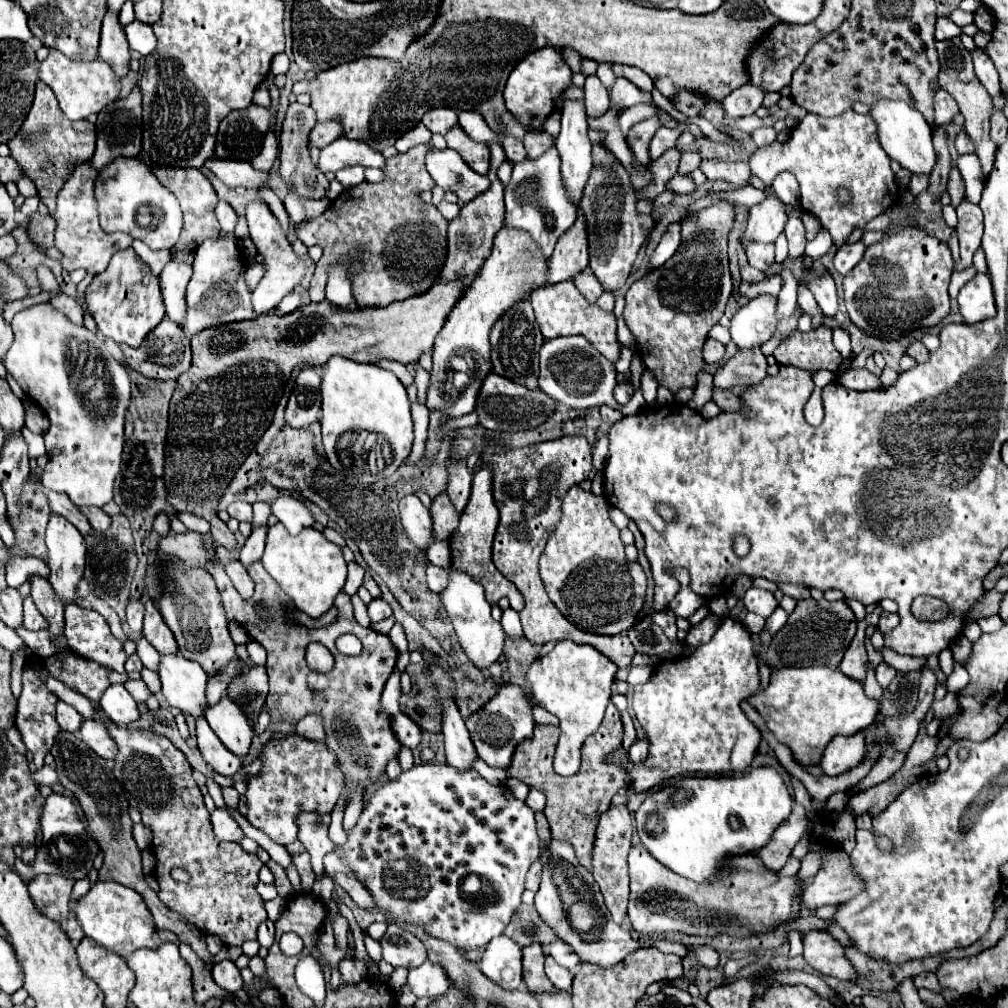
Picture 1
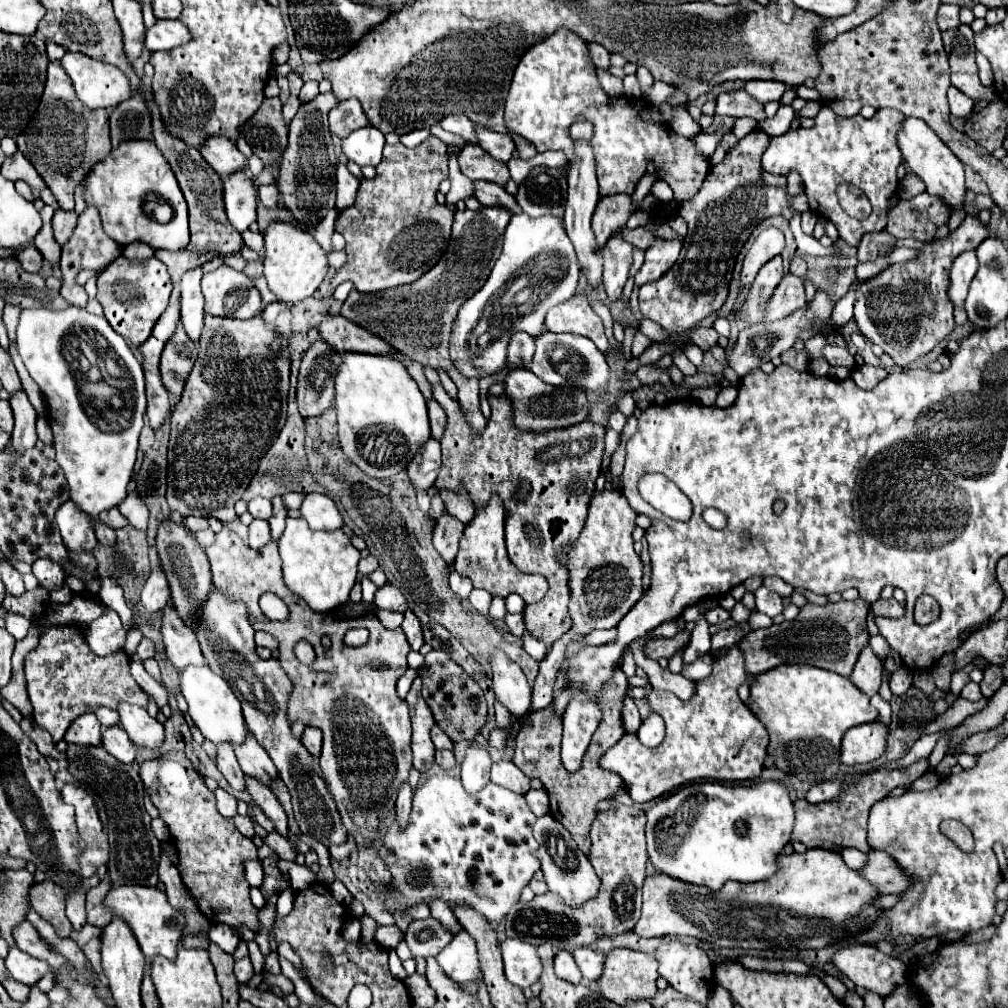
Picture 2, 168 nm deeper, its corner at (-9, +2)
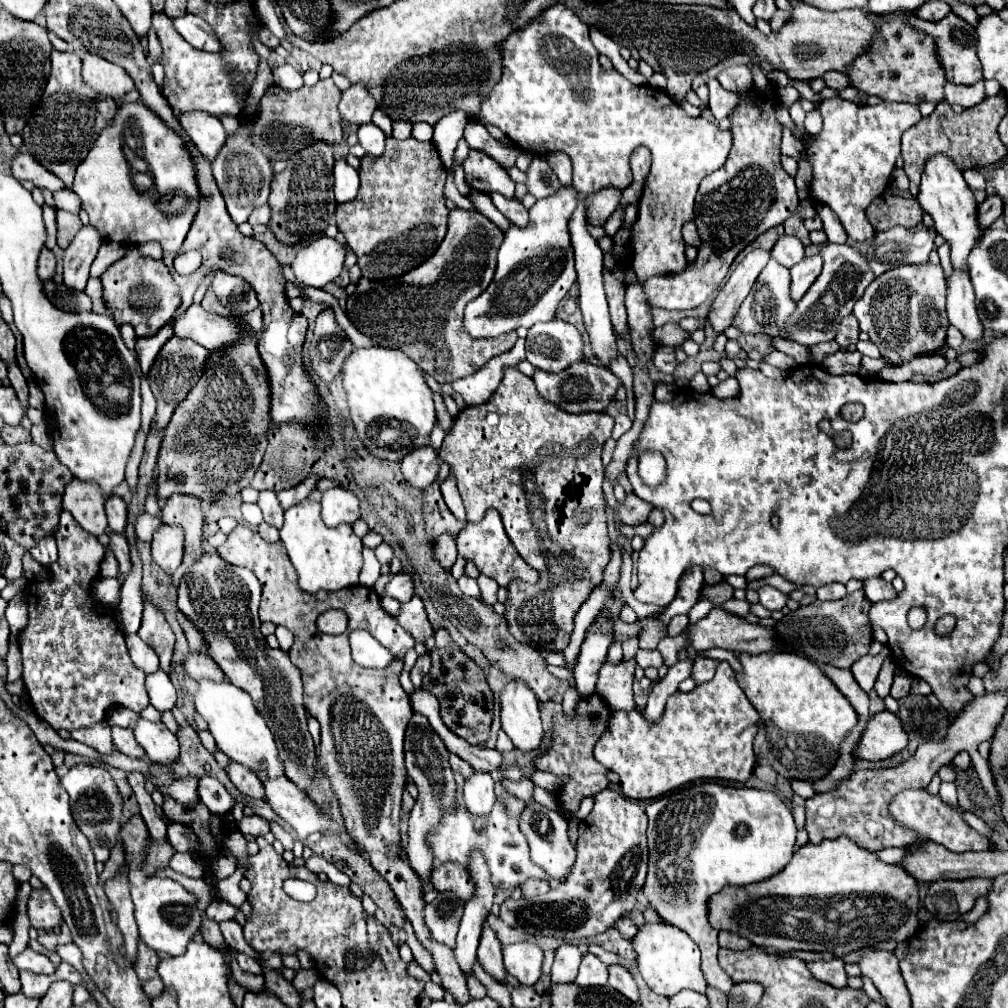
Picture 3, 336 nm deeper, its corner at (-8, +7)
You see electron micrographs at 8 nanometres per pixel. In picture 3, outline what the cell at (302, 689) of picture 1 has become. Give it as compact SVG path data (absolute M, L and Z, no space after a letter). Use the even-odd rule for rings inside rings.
M238 526L232 534L228 534L228 540L218 548L218 552L226 562L250 568L260 580L260 620L286 626L294 634L294 644L288 654L292 664L302 672L306 710L322 726L320 766L340 802L346 830L356 838L360 848L364 848L370 864L392 886L406 918L416 932L416 938L426 950L432 952L444 988L458 1002L466 1004L470 1000L466 978L452 956L452 948L432 940L432 934L424 924L424 882L420 876L416 876L416 872L412 872L412 866L402 852L400 802L406 782L404 730L414 712L410 706L410 696L402 690L398 676L402 672L400 656L406 654L408 648L414 648L414 638L380 606L380 596L372 588L350 586L336 592L318 594L300 590L296 584L296 570L288 560L284 544L270 544L248 526ZM330 608L340 608L348 614L348 628L344 634L328 636L318 632L316 618ZM356 628L368 630L384 648L392 652L394 660L386 668L378 670L356 666L348 644L348 634Z

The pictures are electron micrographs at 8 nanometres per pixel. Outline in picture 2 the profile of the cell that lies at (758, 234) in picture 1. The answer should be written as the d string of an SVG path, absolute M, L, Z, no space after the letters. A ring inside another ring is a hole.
M767 227L765 231L761 231L745 255L741 271L741 287L749 285L755 279L759 267L769 259L773 259L775 255L779 255L783 247L785 247L785 237L777 227Z

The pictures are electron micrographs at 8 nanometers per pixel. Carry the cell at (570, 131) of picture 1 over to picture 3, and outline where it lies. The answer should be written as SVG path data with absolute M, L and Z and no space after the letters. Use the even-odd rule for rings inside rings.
M578 200L578 206L576 206L572 220L570 220L570 234L572 234L574 254L576 254L576 272L578 272L578 288L580 288L578 304L582 310L582 318L584 318L584 326L586 326L586 332L590 338L592 352L608 368L610 362L618 356L618 346L616 346L616 334L614 334L614 328L610 322L610 314L608 314L604 284L602 284L602 250L596 244L596 240L588 234L586 224L588 224L586 222L586 208L584 208L584 202Z

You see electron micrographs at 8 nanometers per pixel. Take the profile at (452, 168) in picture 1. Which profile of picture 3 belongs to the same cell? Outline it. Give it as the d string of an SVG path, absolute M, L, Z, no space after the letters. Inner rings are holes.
M490 194L494 206L510 220L510 224L516 224L518 228L524 228L524 224L528 224L528 210L522 206L522 202L518 202L516 198L504 198L502 194Z

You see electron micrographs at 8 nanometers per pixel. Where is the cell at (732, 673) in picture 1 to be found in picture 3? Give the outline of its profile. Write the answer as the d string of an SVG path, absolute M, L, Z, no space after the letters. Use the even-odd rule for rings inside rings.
M720 662L716 676L696 686L692 692L674 692L664 708L664 714L658 722L648 722L642 715L642 721L629 721L629 714L623 710L612 710L612 718L608 724L608 732L598 740L594 748L594 756L600 764L620 776L620 786L626 798L648 800L666 794L686 782L694 780L730 780L730 782L746 782L754 770L754 752L752 740L756 736L758 714L744 696L742 688L736 682L734 670L728 662Z

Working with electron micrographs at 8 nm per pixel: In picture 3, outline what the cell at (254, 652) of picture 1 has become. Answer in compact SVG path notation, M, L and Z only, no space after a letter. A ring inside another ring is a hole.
M278 626L275 630L275 635L279 642L279 646L284 651L289 651L294 643L293 634L285 627Z

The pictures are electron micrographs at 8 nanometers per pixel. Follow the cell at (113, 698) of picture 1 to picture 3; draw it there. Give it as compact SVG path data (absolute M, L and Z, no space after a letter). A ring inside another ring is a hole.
M140 718L132 726L132 730L152 764L172 766L178 760L178 752L180 752L178 738L162 722L150 722Z

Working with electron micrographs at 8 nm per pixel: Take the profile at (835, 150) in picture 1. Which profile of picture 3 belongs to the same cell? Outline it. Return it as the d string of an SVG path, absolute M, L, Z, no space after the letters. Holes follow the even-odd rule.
M842 98L822 100L818 108L820 108L822 118L824 118L824 128L818 136L810 136L810 140L806 142L806 160L814 168L812 196L818 202L828 204L836 212L836 216L840 218L842 226L846 228L846 232L852 240L868 242L868 240L872 240L872 236L876 232L866 218L866 208L870 206L870 202L874 198L878 198L884 192L886 184L890 182L890 174L894 170L896 158L900 156L900 136L910 126L920 122L920 118L922 118L920 110L914 104L882 102L882 104L876 104L876 106L868 106L868 104L856 104L856 102L842 100Z

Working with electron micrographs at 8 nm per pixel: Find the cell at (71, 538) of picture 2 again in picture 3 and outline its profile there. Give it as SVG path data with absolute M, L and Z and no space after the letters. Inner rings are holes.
M76 478L66 484L64 510L68 510L74 520L94 536L104 534L108 528L104 504L106 496L100 492L100 488L96 488L96 484Z

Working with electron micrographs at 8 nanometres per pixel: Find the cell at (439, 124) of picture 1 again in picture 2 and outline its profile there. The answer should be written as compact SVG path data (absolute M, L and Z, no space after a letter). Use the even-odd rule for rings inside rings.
M449 115L449 117L445 117L445 121L439 121L439 125L441 125L445 131L449 131L449 133L461 135L467 143L477 143L477 141L475 141L473 123L471 123L469 117L465 117L465 115Z

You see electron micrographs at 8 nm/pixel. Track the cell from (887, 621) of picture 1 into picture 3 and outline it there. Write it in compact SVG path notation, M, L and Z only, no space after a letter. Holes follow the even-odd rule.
M876 576L872 580L864 582L864 592L868 596L870 602L880 602L880 600L892 600L896 598L896 590L890 582L886 582L884 578Z

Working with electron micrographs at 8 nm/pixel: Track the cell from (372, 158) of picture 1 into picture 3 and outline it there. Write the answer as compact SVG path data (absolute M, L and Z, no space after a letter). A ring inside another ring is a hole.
M362 124L358 128L358 138L360 144L366 148L368 154L372 156L380 156L384 152L384 142L386 142L386 134L376 126L376 124Z

